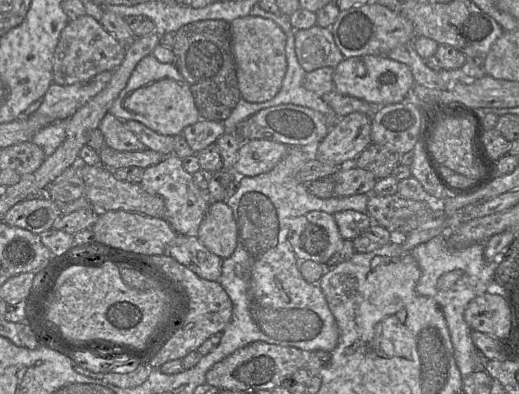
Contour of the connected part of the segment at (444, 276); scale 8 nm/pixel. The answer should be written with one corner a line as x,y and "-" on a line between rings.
438,235
411,251
421,271
415,286
416,292
433,298
441,308
453,346
453,357
462,377
472,372
485,371
485,364
488,361
474,346
470,336
472,330
463,317
466,305
475,297
487,292
499,264
499,255
492,262
486,261
484,246
485,243
474,243
463,249
449,248
446,235

